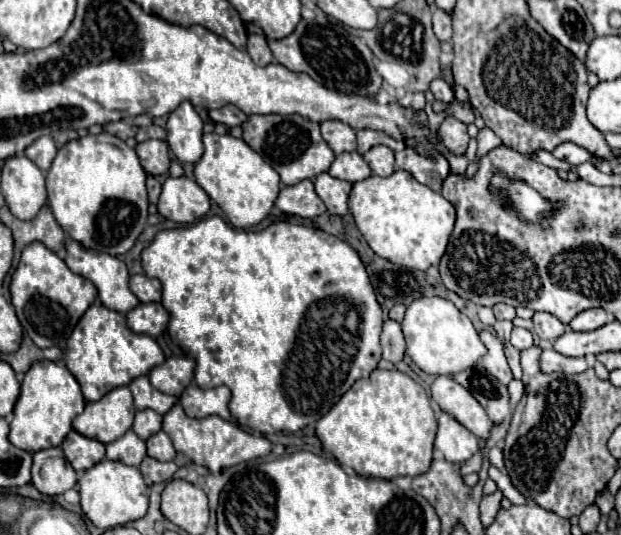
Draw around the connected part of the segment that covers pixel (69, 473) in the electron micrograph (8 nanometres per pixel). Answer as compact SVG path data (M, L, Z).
M51 447L33 453L31 483L43 495L61 495L77 485L77 473L69 461L65 461L63 449Z

